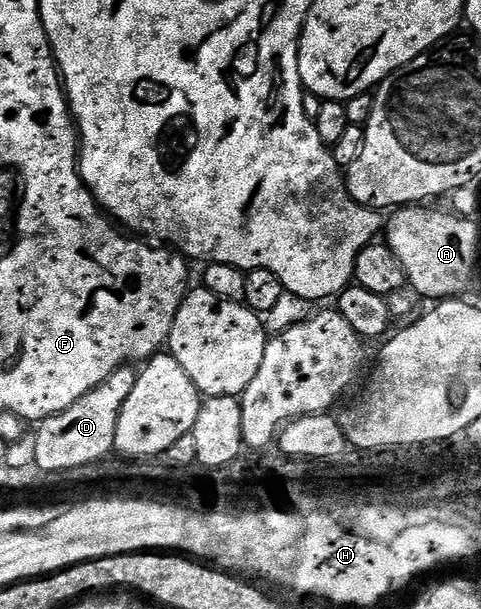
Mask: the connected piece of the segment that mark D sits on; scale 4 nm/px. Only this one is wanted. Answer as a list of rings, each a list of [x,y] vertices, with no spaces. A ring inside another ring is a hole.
[[[132,365],[120,366],[103,384],[99,384],[87,396],[75,400],[71,408],[59,412],[50,418],[44,418],[35,431],[35,465],[46,475],[74,470],[92,462],[101,462],[115,450],[115,432],[119,412],[135,388],[138,371]]]

